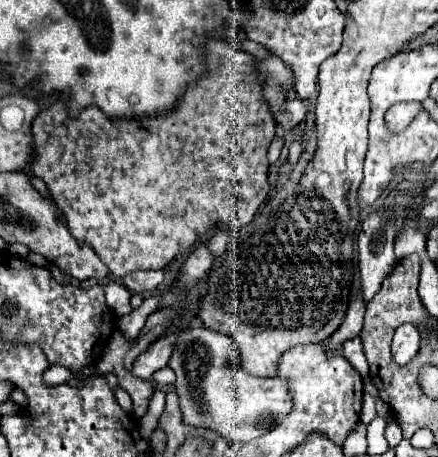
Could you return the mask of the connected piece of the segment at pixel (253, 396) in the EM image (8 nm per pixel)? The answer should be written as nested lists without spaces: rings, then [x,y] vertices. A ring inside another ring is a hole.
[[[182,327],[180,335],[176,337],[168,367],[176,373],[176,393],[180,395],[180,407],[186,423],[196,427],[210,427],[232,441],[252,441],[270,431],[274,423],[278,423],[292,409],[292,399],[284,379],[250,375],[238,365],[238,359],[234,357],[238,357],[238,349],[234,341],[228,339],[228,335],[204,327]]]

